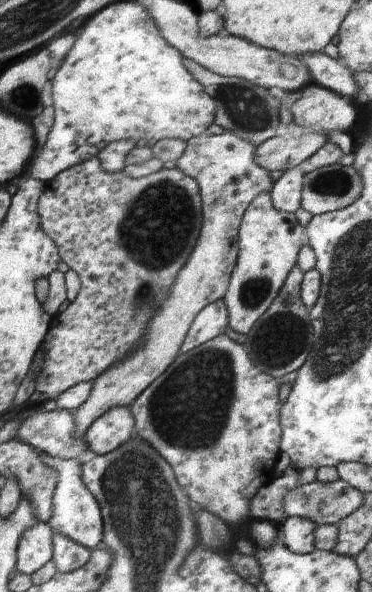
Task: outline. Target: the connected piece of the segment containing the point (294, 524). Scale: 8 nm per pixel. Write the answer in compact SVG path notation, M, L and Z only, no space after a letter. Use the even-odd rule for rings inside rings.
M288 516L280 527L283 543L291 552L307 554L315 548L315 528L317 524L309 518Z

